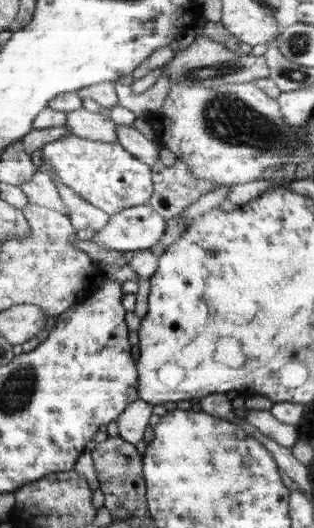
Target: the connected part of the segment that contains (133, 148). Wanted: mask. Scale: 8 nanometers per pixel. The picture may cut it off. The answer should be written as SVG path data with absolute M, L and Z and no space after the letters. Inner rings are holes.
M116 125L117 142L134 156L152 165L159 160L159 144L151 141L133 125Z

